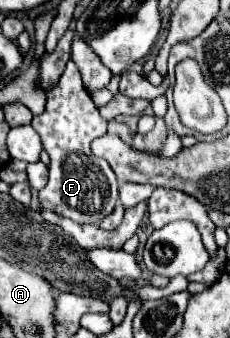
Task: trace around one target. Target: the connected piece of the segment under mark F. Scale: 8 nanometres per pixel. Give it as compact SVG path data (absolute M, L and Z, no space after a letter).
M74 62L66 64L60 82L46 92L46 110L34 116L32 128L40 134L44 150L50 154L50 180L40 190L40 204L44 210L52 210L78 224L100 224L108 216L118 200L116 176L102 158L92 156L90 142L106 132L106 120L98 114L90 94L82 86L82 76Z

